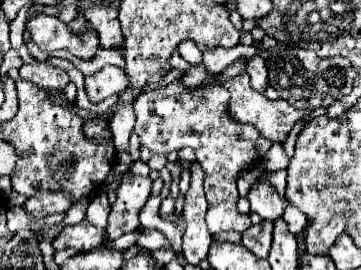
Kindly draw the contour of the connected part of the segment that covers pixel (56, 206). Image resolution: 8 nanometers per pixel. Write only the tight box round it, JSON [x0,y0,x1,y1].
[25,192,71,218]

